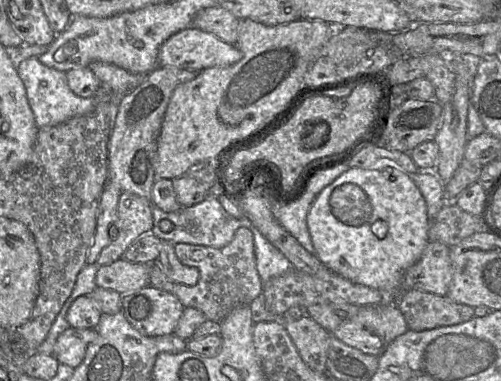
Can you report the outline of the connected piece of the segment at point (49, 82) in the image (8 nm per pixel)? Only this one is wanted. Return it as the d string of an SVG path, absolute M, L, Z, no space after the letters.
M37 57L20 61L16 69L26 88L28 102L39 128L55 126L73 117L91 113L100 101L108 100L111 96L111 91L103 88L91 97L76 95L68 86L66 72L47 67Z

